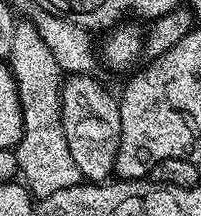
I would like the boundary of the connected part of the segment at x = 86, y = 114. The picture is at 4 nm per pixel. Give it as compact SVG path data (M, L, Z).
M90 73L74 75L65 80L62 85L62 124L68 137L68 149L72 149L72 161L76 161L78 174L83 180L92 183L107 182L114 175L116 153L120 149L120 109L118 99L110 96L110 91L98 79L93 79Z

